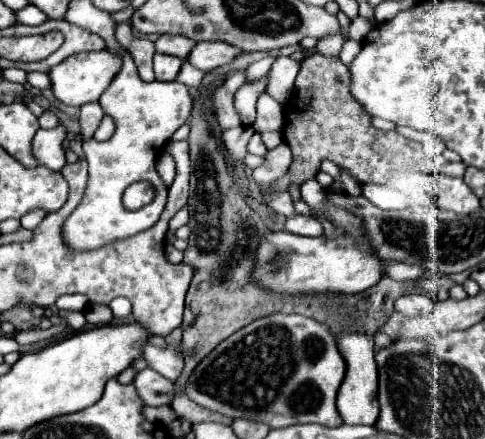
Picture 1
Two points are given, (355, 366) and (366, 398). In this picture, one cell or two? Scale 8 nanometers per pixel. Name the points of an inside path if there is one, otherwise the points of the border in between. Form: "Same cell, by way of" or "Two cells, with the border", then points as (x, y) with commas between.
Same cell, by way of (360, 384)

